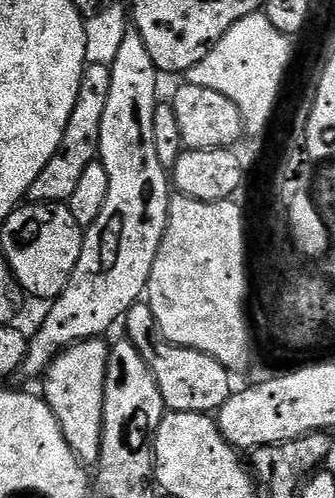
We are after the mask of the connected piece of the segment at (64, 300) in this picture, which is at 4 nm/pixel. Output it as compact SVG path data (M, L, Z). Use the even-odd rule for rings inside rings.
M133 29L125 32L120 41L120 49L116 49L116 57L108 66L110 69L108 101L104 105L104 117L100 121L100 133L96 144L97 158L104 165L104 173L108 175L104 209L100 209L100 217L96 217L96 221L92 221L92 225L85 228L80 261L76 261L76 269L72 269L72 277L62 294L49 304L50 312L43 317L34 339L32 335L29 340L20 371L30 379L37 380L59 351L74 343L82 343L86 339L103 338L107 334L105 331L117 319L119 322L134 308L135 303L146 294L152 265L156 261L156 253L166 232L172 183L168 178L167 168L162 166L160 157L156 157L154 144L154 110L158 108L160 102L158 96L160 72L154 66L152 57L148 57L148 49L144 49L144 41Z

